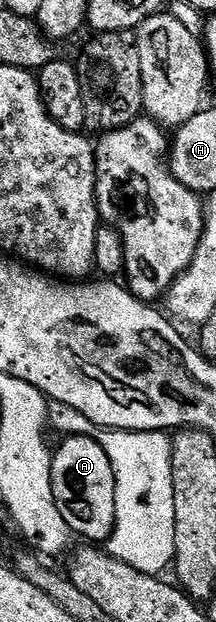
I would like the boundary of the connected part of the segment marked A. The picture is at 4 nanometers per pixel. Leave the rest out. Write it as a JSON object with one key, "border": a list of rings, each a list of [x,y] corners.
{"border":[[[66,436],[58,447],[57,454],[51,457],[53,466],[51,467],[51,483],[53,484],[53,494],[55,503],[59,507],[59,515],[67,523],[70,534],[86,537],[89,543],[108,542],[109,536],[114,531],[117,524],[117,512],[115,511],[115,473],[112,471],[111,461],[103,447],[97,442],[96,437],[87,436]]]}

